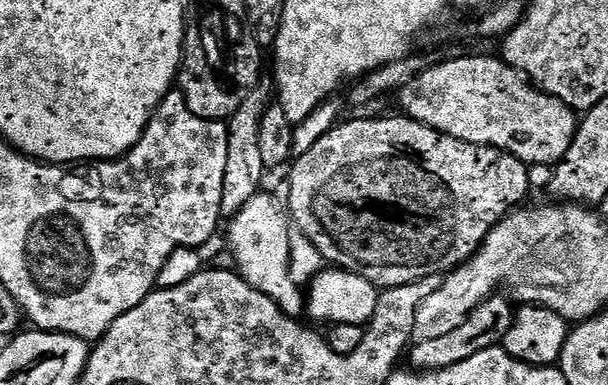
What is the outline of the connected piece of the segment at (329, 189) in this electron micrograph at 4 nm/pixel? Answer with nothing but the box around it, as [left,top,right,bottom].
[286,114,531,290]

